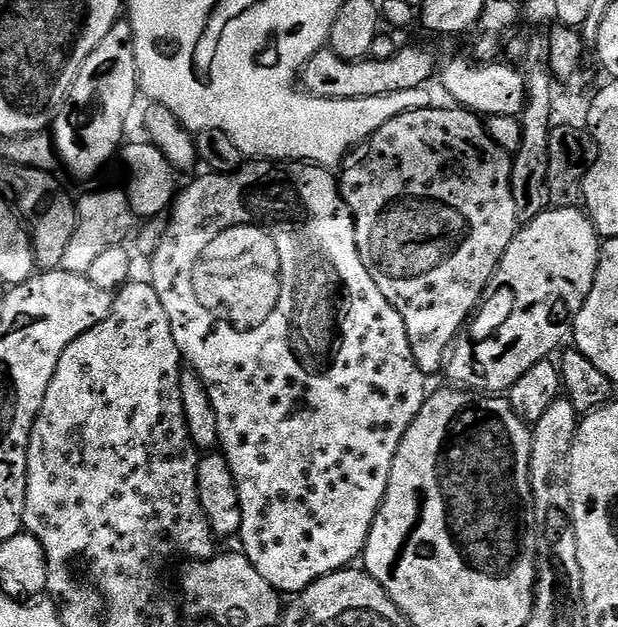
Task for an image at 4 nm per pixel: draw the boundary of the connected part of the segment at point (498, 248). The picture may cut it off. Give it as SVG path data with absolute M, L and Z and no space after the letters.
M461 107L408 111L384 123L384 127L380 127L380 131L376 131L369 141L365 142L364 148L359 147L353 150L346 160L341 162L340 188L342 198L346 201L346 206L350 208L351 215L354 216L356 247L360 251L360 259L364 259L364 267L368 267L368 275L372 275L376 287L380 287L380 295L384 295L384 299L388 299L388 303L392 303L392 307L400 311L400 319L404 319L404 331L408 331L408 343L412 347L412 355L422 373L433 375L433 373L443 372L448 360L448 350L456 341L454 336L461 331L462 324L469 319L470 312L477 307L478 300L481 299L490 277L492 281L498 272L498 264L508 243L512 243L512 239L518 233L520 222L516 199L512 199L511 164L511 158L503 155L492 144L483 118Z

